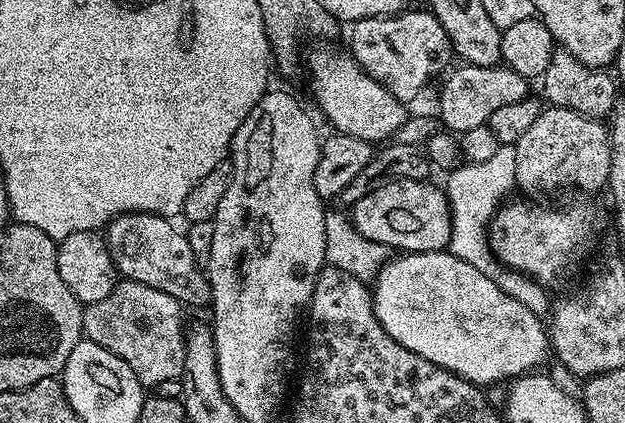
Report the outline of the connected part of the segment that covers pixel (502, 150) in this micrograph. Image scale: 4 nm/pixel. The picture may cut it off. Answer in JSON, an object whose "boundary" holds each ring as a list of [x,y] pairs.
{"boundary":[[[498,145],[494,155],[488,160],[479,162],[468,162],[461,164],[450,171],[447,175],[447,184],[444,183],[443,189],[448,196],[450,210],[452,212],[452,228],[451,240],[447,247],[449,253],[464,260],[473,268],[477,268],[479,272],[496,281],[503,292],[507,292],[515,300],[519,300],[521,304],[526,304],[538,316],[544,315],[550,309],[551,302],[548,302],[544,292],[546,290],[536,279],[528,278],[521,274],[520,271],[504,270],[501,264],[494,257],[488,242],[488,226],[490,220],[496,214],[496,211],[502,202],[509,196],[510,191],[513,192],[516,187],[515,182],[516,155],[515,145]]]}

